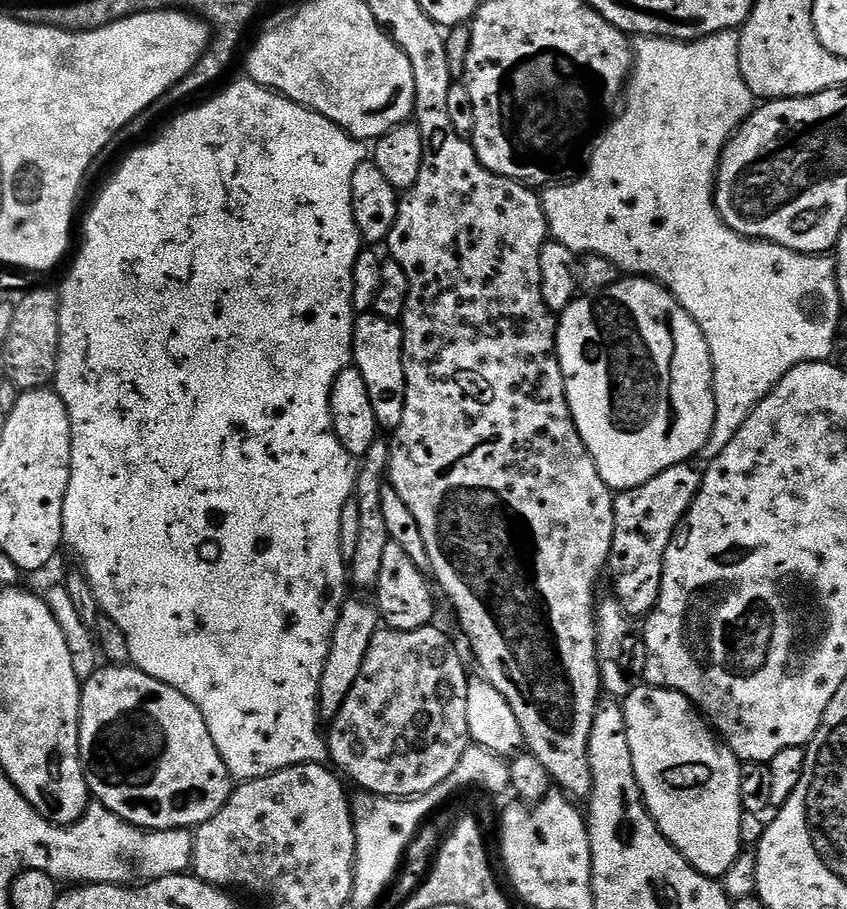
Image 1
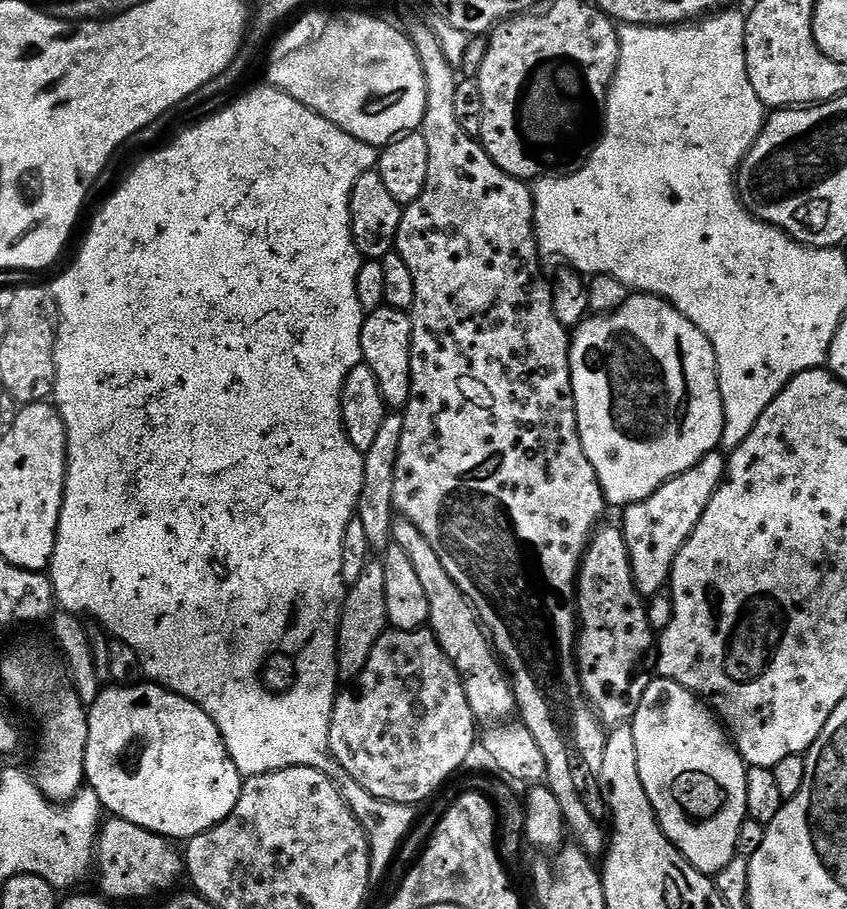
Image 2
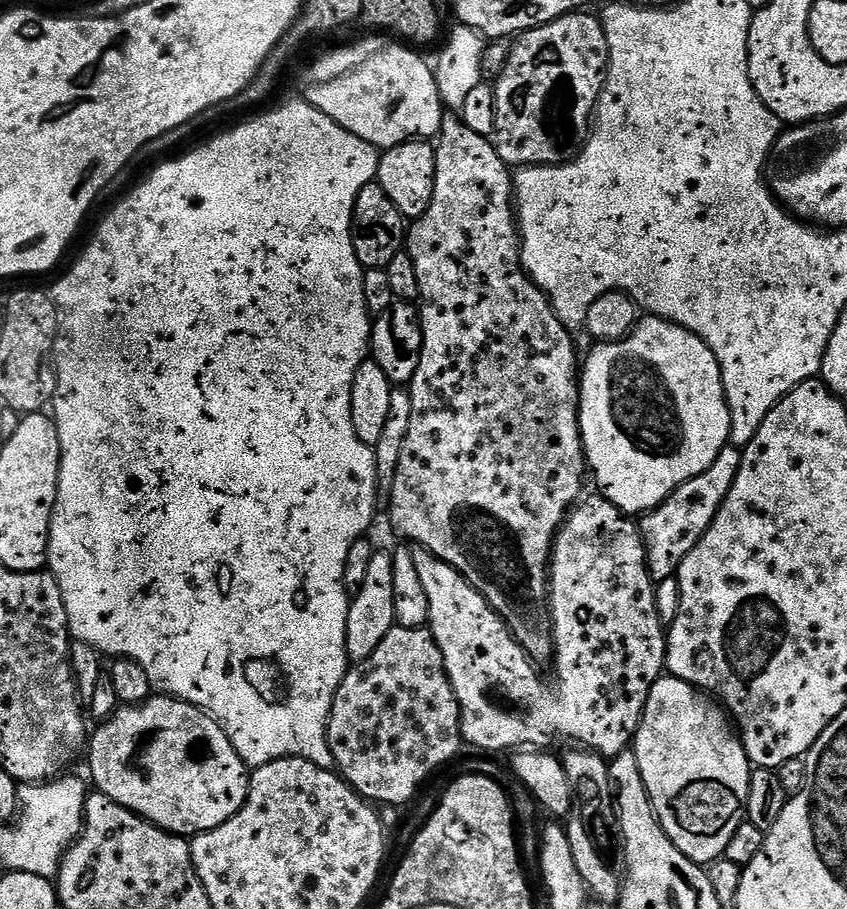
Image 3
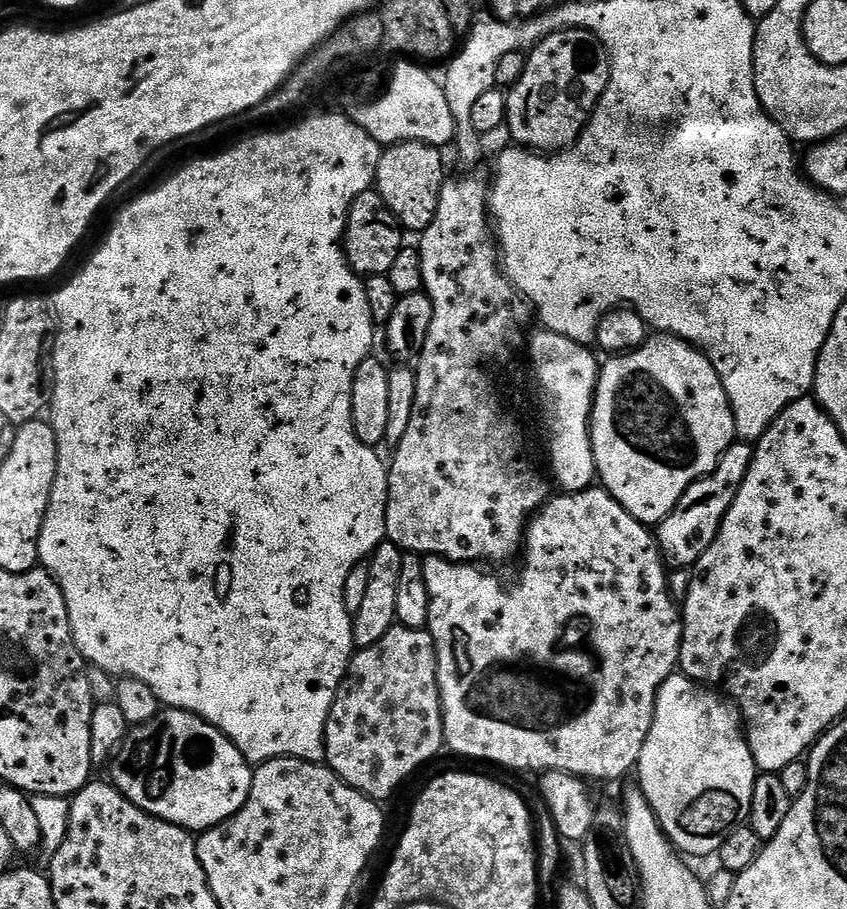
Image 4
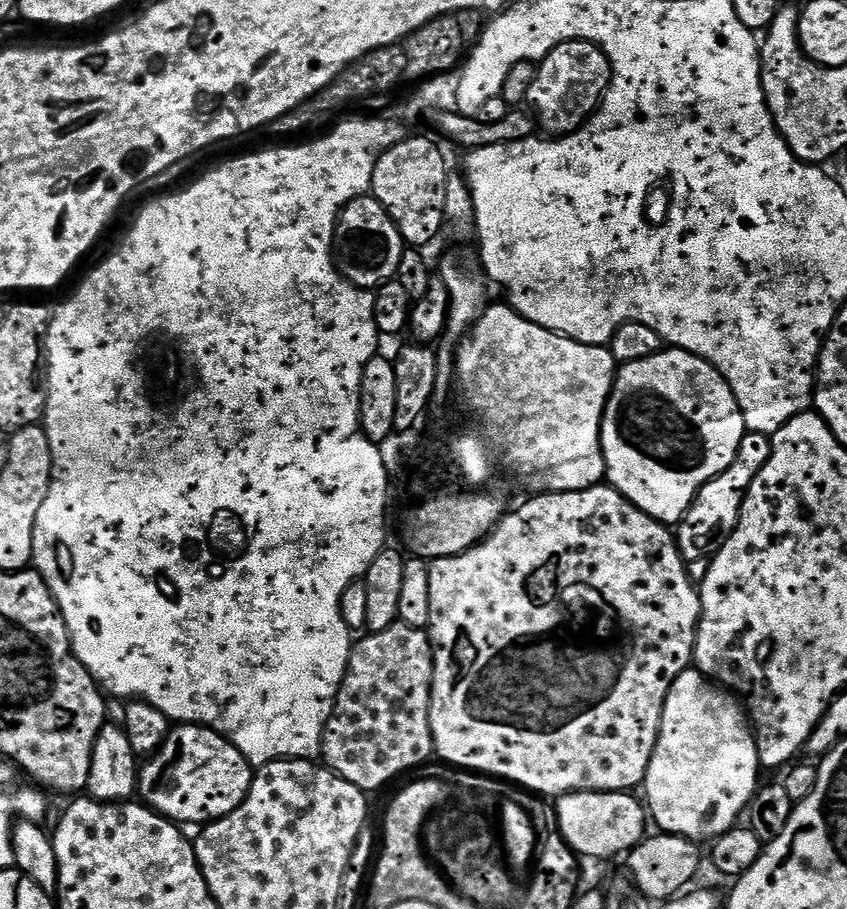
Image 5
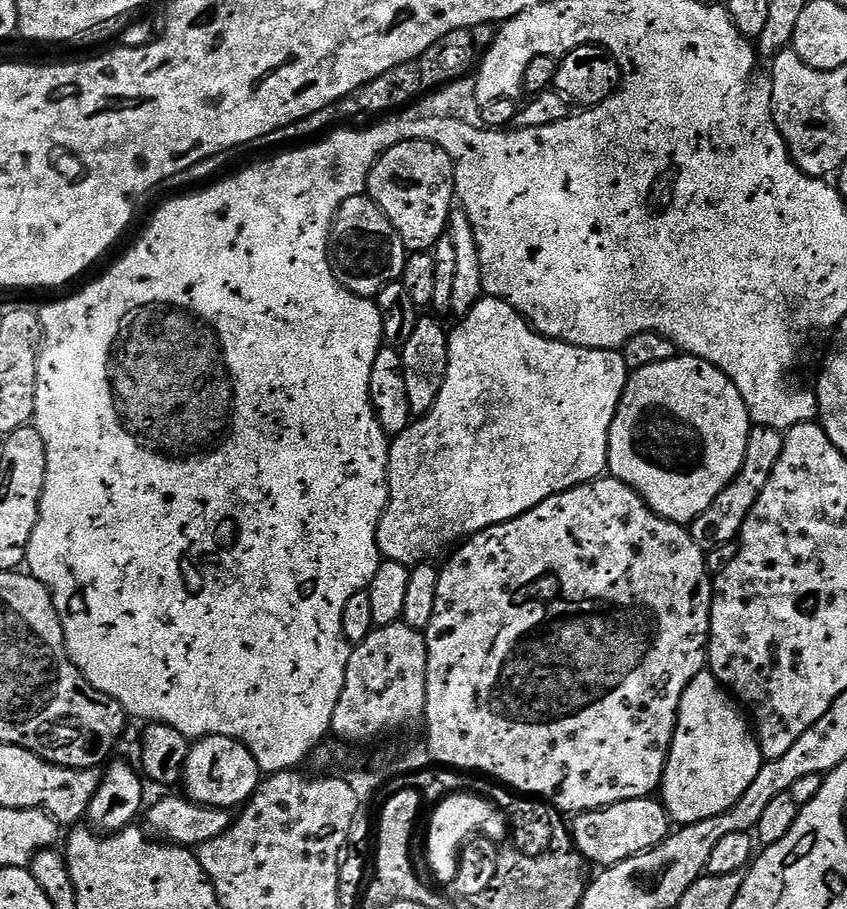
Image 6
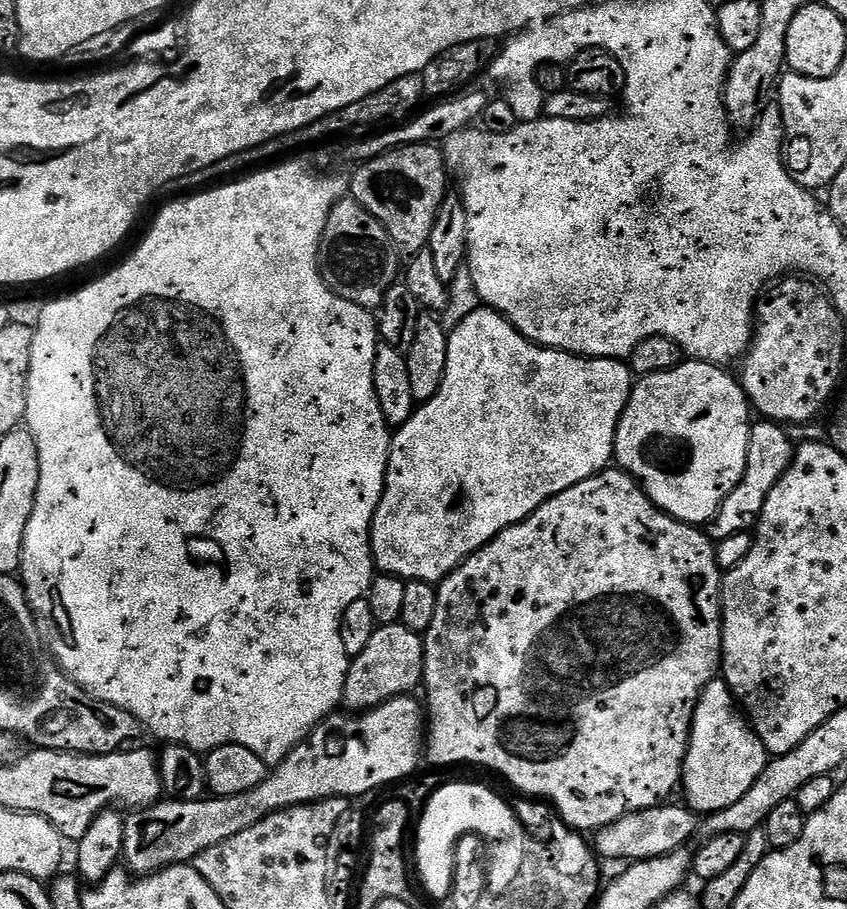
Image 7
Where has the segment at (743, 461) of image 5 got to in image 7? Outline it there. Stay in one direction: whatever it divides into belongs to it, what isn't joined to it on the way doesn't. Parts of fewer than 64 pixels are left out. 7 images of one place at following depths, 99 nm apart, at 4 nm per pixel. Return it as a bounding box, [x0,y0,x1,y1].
[706,419,794,542]

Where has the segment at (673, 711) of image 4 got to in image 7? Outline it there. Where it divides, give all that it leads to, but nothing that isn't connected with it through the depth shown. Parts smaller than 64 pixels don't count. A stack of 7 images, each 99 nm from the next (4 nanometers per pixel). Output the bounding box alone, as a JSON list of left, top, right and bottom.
[682,678,769,814]

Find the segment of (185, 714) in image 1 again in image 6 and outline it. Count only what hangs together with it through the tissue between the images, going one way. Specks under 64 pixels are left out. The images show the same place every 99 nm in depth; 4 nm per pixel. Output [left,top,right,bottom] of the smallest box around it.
[182,736,261,810]

